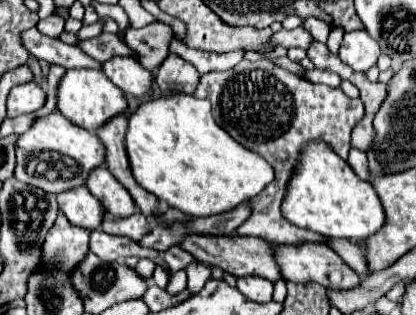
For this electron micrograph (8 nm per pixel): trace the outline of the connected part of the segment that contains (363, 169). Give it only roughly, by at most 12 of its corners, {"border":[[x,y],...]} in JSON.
{"border":[[351,148],[349,166],[361,180],[371,180],[367,154]]}

